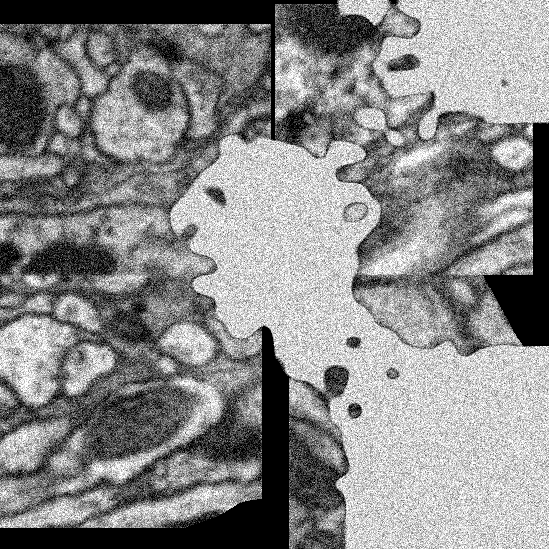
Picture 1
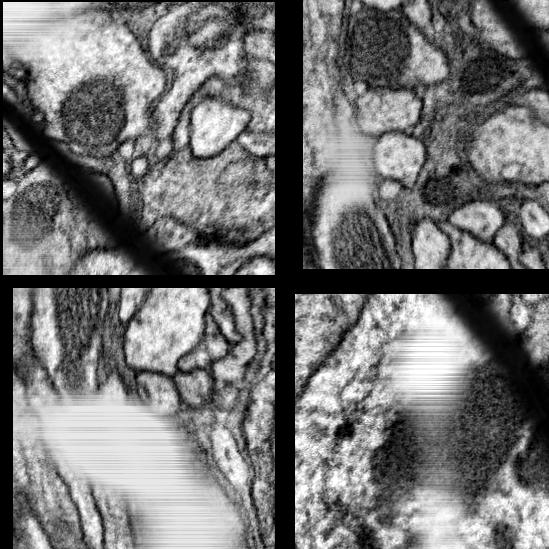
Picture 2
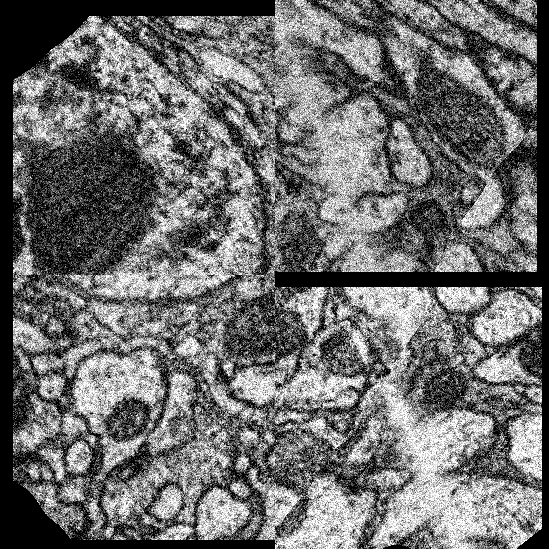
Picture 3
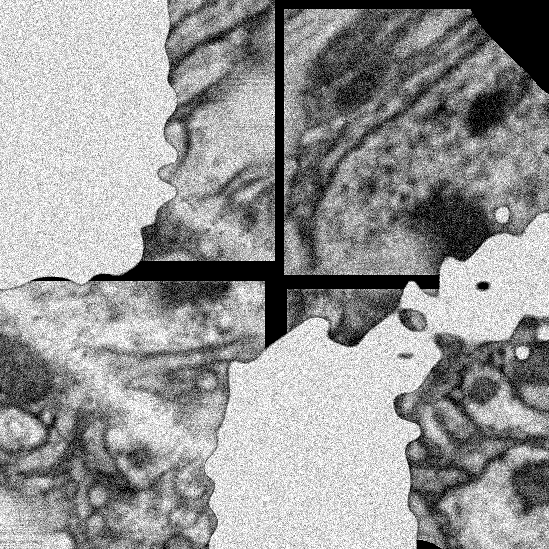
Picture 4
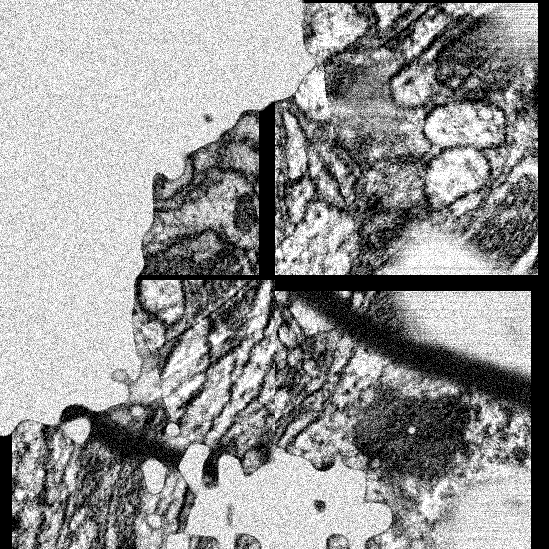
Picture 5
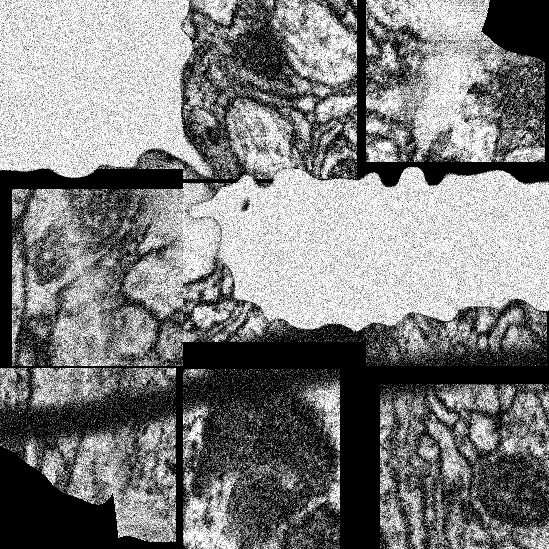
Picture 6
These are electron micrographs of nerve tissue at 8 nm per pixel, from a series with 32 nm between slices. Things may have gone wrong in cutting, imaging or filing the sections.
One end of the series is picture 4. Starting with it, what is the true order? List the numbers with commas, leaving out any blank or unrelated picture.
4, 5, 1, 3, 2, 6

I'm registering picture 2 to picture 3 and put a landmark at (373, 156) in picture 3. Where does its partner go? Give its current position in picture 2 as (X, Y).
(160, 304)

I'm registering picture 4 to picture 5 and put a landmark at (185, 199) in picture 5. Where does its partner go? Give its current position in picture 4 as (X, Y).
(532, 439)

